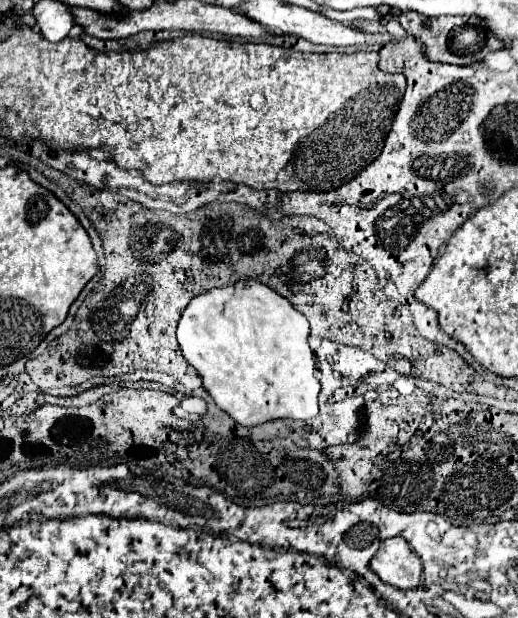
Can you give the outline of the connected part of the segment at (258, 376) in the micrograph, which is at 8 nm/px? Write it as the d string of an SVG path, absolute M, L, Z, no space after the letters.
M255 279L197 295L183 311L177 327L181 355L197 369L205 391L219 409L239 425L247 427L275 419L313 419L317 415L317 395L321 385L315 377L315 355L307 337L309 321L305 315L295 311L287 299Z

